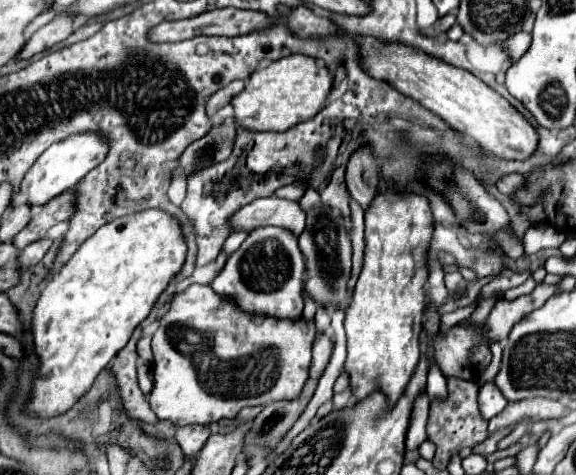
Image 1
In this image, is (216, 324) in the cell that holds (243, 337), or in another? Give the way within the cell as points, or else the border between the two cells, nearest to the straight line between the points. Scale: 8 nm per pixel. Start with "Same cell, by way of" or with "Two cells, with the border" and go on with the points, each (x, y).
Same cell, by way of (230, 329)

